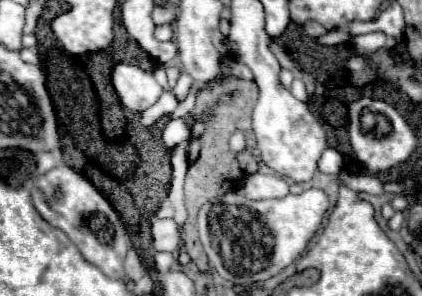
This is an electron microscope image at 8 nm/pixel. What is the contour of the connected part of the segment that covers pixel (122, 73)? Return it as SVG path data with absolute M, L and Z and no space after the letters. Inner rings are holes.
M127 63L115 65L111 83L119 95L123 109L135 113L153 107L163 93L163 87L155 81L151 73Z

